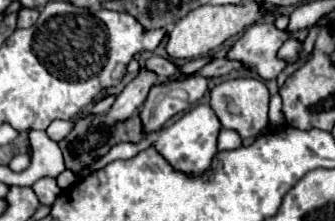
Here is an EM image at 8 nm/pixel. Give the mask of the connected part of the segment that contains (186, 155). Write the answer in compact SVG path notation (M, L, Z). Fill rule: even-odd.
M199 104L199 106L191 108L187 114L183 114L173 126L167 126L159 132L153 132L153 134L149 134L147 138L143 138L139 142L119 142L119 144L115 144L105 156L84 169L83 173L80 173L80 177L81 179L87 178L95 170L105 167L114 160L133 158L133 156L137 156L137 152L141 152L149 146L155 146L161 152L161 156L165 156L165 160L169 160L169 164L173 164L173 168L177 168L181 172L187 172L187 174L201 174L209 168L213 156L217 154L215 142L217 142L219 130L221 130L221 122L215 116L213 108L209 104Z

